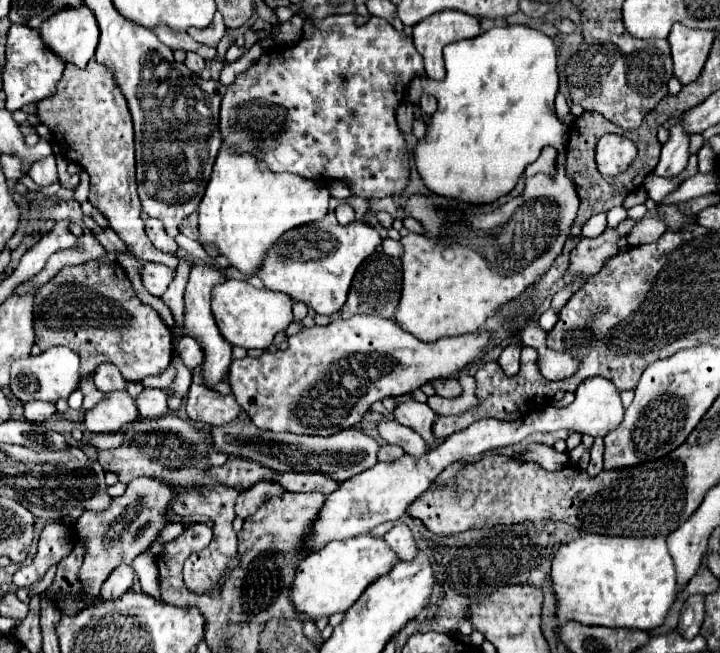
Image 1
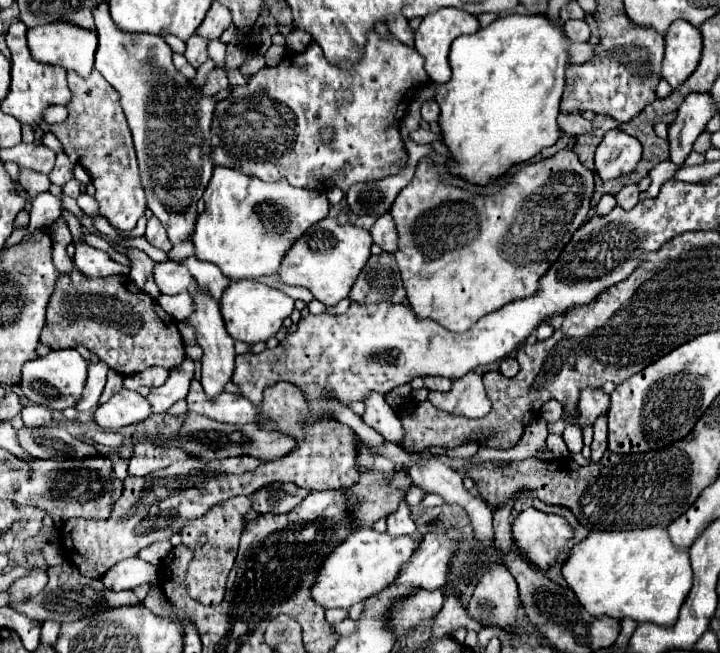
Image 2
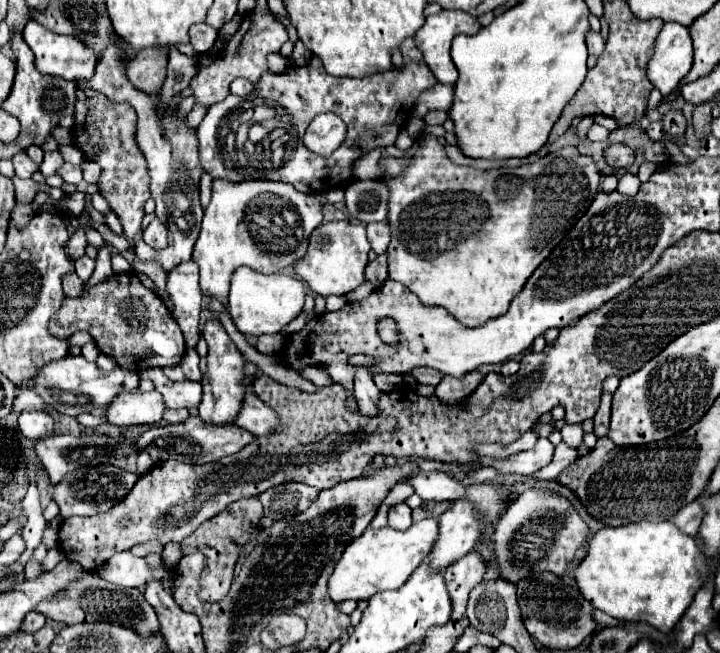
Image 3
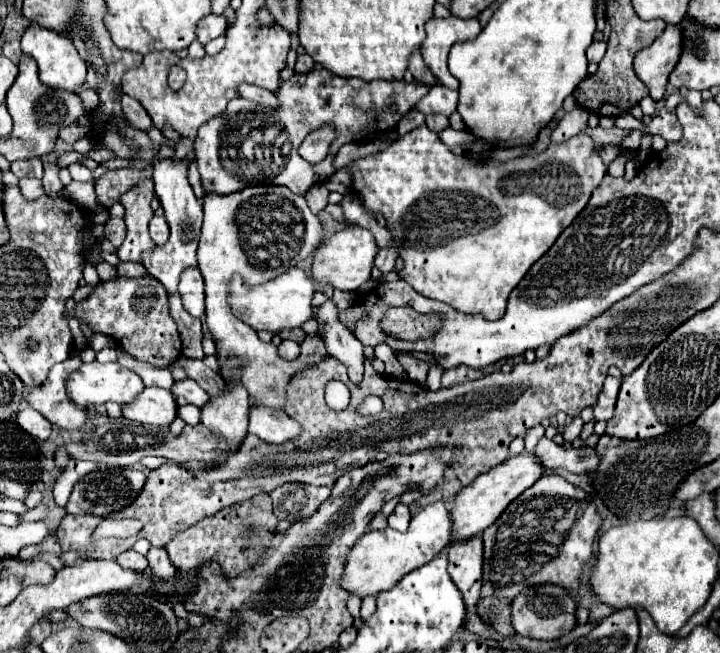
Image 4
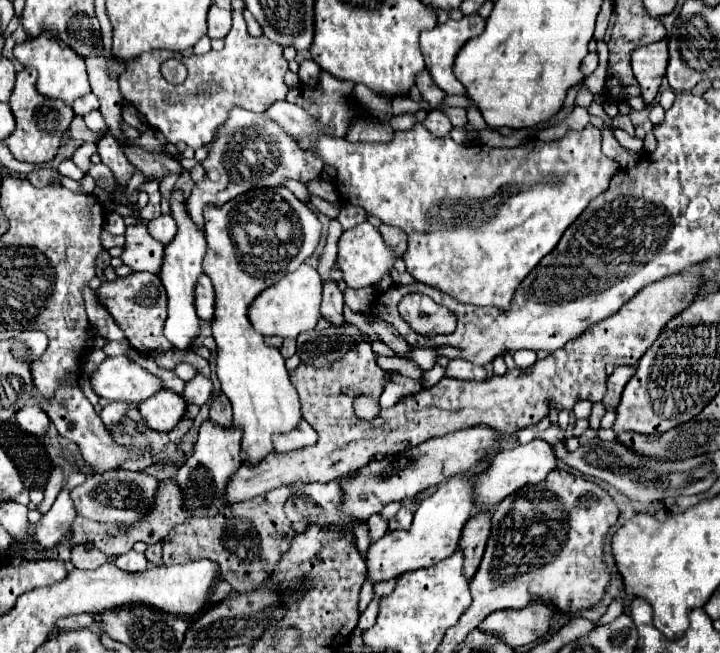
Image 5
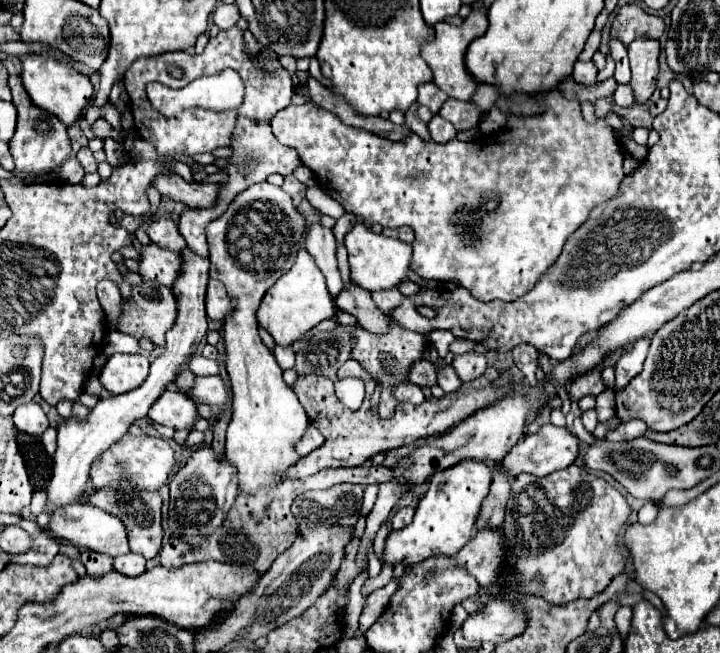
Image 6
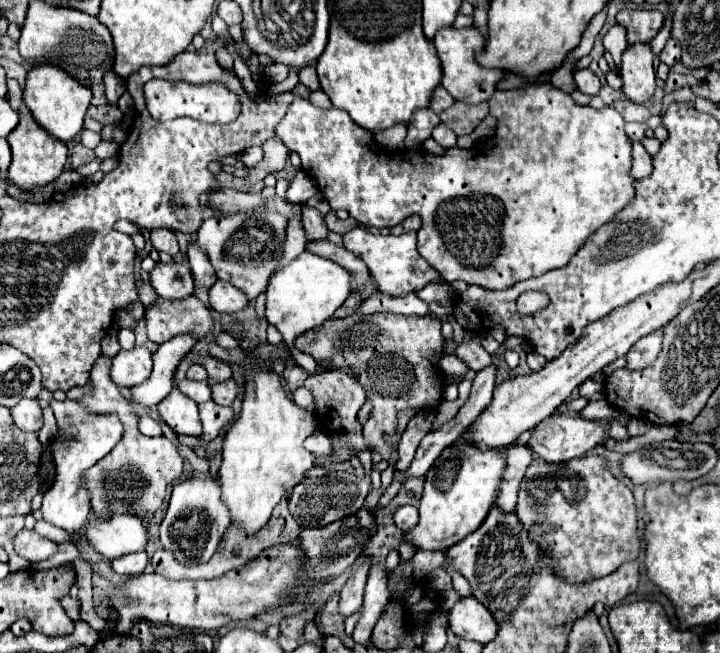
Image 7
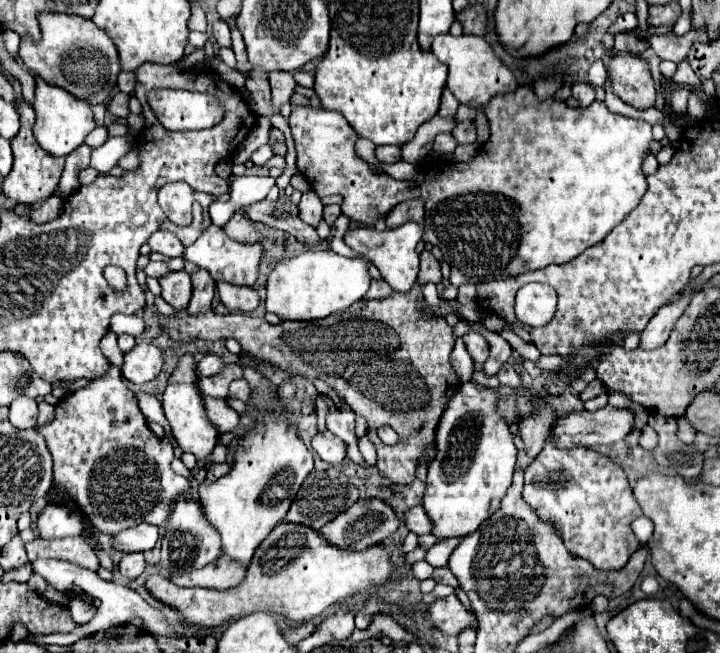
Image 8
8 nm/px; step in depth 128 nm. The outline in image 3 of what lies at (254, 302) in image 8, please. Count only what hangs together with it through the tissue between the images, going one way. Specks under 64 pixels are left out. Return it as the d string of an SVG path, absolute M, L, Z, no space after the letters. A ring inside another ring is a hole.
M192 260L178 264L168 272L166 292L174 302L174 320L184 332L186 348L196 348L200 340L198 318L202 310L202 292L198 286L198 268Z

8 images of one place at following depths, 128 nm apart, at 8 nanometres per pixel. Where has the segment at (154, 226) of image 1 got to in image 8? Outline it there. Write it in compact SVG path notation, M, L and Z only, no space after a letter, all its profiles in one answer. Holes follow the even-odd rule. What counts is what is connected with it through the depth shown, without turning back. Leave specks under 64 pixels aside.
M164 230L154 232L148 238L148 246L152 252L160 252L166 258L176 258L176 256L182 256L182 252L184 252L182 242L172 232L164 232Z

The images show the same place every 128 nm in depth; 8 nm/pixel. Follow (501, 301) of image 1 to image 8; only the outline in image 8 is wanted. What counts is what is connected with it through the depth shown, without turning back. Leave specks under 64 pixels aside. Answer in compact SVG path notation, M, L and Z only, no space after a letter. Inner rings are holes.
M518 86L516 92L508 94L508 96L494 96L490 100L490 104L486 104L484 114L490 122L490 140L480 146L478 154L470 160L470 162L454 162L454 164L434 164L430 168L418 168L418 174L412 180L396 180L384 172L376 172L374 168L370 168L368 162L364 162L356 150L354 144L358 140L356 130L348 124L348 120L344 120L344 116L340 116L340 112L336 110L326 110L326 108L312 108L312 106L294 106L292 104L292 114L288 118L289 127L292 128L292 138L296 154L298 154L298 170L308 176L308 182L312 184L314 192L318 196L328 196L328 194L340 194L342 196L342 214L346 214L350 220L362 222L366 226L372 226L378 218L386 218L390 214L390 210L406 200L424 200L424 208L426 208L426 216L424 216L424 236L422 240L428 244L434 244L440 248L444 262L450 266L450 284L452 286L460 286L460 284L478 284L484 280L496 280L496 278L508 278L508 276L518 276L530 270L540 270L546 268L548 264L564 264L572 258L576 258L578 254L582 254L586 248L598 244L604 240L604 236L618 226L640 202L640 198L644 196L646 190L646 176L642 176L642 158L648 152L648 146L652 142L652 126L644 120L632 120L620 114L614 114L606 108L604 102L594 100L590 106L586 108L570 108L564 100L558 98L546 98L546 100L538 100L534 90L528 86Z

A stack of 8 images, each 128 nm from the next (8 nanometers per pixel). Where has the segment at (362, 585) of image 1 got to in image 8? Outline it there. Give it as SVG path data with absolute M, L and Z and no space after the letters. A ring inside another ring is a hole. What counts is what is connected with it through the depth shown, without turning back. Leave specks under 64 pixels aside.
M466 382L452 396L436 430L438 454L428 468L422 506L432 518L432 534L438 540L462 538L478 530L498 508L512 484L516 446L512 428L498 416L498 394L494 388Z

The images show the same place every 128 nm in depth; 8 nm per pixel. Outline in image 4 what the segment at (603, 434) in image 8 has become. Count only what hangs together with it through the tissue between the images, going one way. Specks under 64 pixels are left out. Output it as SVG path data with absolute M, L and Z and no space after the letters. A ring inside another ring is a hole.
M524 452L520 456L508 458L504 464L492 468L486 474L480 474L472 484L464 486L454 502L452 502L452 538L450 544L458 544L464 540L470 540L472 536L478 536L484 532L484 528L492 526L498 516L506 510L506 506L518 498L526 488L530 488L540 476L544 468L540 466L538 458L532 452Z

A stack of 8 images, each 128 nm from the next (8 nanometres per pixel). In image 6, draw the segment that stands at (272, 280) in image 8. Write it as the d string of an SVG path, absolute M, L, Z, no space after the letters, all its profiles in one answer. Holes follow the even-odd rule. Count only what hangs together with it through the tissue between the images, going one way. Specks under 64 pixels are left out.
M300 250L292 270L280 276L276 284L262 298L262 304L256 312L256 320L264 330L268 330L268 334L274 338L276 344L292 346L296 340L300 340L308 330L318 326L322 320L332 318L334 312L336 312L336 304L326 288L326 280L320 268L316 266L314 258L306 250Z

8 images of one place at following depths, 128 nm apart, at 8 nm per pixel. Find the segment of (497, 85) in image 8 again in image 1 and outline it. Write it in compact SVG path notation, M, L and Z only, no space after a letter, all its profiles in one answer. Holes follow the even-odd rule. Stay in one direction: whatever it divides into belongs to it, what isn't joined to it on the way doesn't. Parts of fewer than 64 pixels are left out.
M444 10L432 14L430 18L420 20L414 26L412 40L424 60L426 74L434 80L442 80L446 76L442 48L450 42L462 40L464 36L478 36L478 34L480 34L478 18L456 10Z

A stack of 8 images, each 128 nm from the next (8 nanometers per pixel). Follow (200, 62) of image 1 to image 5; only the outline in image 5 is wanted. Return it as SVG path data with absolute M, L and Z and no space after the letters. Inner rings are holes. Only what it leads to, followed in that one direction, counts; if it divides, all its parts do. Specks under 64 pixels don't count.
M216 4L210 6L208 12L208 36L210 38L224 38L230 32L232 26L232 12L230 10L222 10Z

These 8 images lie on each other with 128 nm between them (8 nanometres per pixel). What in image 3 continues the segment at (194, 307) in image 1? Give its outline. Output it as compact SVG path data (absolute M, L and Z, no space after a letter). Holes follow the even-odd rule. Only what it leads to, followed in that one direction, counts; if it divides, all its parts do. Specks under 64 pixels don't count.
M212 318L204 324L202 336L208 344L208 356L206 356L206 374L202 378L204 394L202 394L202 402L198 406L198 414L206 422L230 424L234 420L234 416L238 414L238 410L242 406L242 398L244 398L244 388L242 388L244 358L238 352L238 348L234 346L234 342L228 338L224 326L216 318Z

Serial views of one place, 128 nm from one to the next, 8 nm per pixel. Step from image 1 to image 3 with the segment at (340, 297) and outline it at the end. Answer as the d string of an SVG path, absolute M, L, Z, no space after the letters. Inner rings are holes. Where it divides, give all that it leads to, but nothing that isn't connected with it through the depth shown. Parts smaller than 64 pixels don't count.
M324 222L312 234L308 242L308 252L294 264L294 272L302 278L312 292L320 296L344 296L352 292L356 286L364 282L364 268L368 264L370 242L366 238L364 224L350 224L350 222Z

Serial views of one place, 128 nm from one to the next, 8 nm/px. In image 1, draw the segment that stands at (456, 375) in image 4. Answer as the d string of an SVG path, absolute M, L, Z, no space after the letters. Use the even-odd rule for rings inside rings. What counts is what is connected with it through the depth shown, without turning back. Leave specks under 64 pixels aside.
M468 372L460 374L460 384L464 388L462 396L458 398L442 398L442 396L430 396L428 398L428 406L434 410L434 414L438 416L454 416L454 414L464 414L466 410L474 408L478 404L478 398L474 394L476 384L474 384L474 376L470 376Z

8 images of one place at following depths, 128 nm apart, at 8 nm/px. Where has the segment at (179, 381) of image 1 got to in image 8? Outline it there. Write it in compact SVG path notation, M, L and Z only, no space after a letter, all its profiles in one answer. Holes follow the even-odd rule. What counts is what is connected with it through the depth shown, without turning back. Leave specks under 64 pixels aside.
M244 378L232 382L228 396L230 396L230 398L238 398L238 400L242 400L242 402L248 402L248 400L250 400L250 386L248 386L248 382L246 382Z

